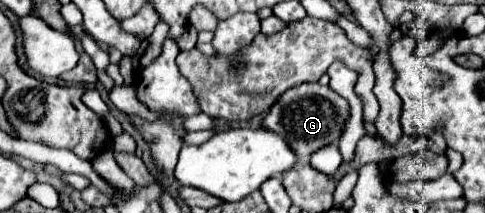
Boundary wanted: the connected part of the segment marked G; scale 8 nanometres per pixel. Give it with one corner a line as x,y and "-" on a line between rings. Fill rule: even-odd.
305,83
281,95
279,103
271,107
271,111
265,115
263,127
277,131
289,143
289,147
297,151
301,159
307,159
313,151
317,151
317,147
325,147
325,143
339,141
347,117
349,105
345,99
341,99
341,95
337,95
331,87
323,87
319,83

